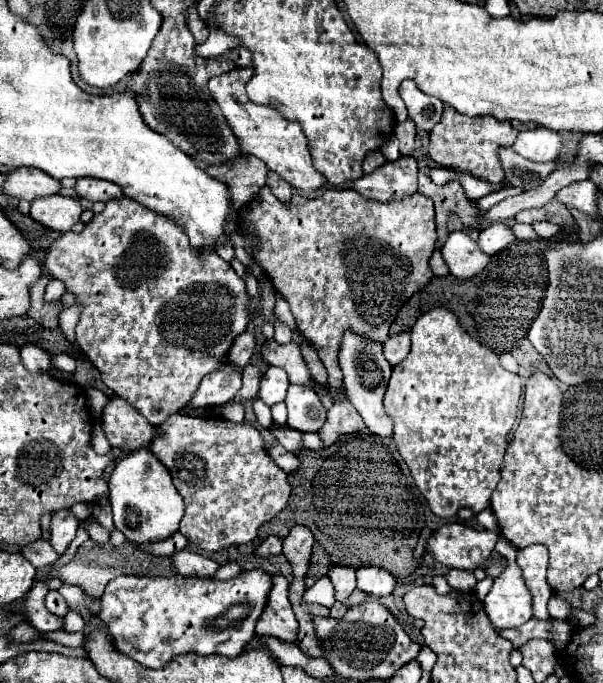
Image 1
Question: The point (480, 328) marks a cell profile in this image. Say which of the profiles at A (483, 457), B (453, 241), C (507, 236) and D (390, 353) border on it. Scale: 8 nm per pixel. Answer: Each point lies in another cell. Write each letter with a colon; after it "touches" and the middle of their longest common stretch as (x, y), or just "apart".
A: touches (460, 325)
B: touches (473, 275)
C: touches (503, 249)
D: touches (400, 332)

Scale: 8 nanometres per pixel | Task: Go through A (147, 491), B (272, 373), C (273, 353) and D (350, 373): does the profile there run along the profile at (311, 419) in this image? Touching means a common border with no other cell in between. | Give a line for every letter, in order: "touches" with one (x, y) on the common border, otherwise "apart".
A: apart
B: touches (286, 392)
C: touches (313, 390)
D: apart

